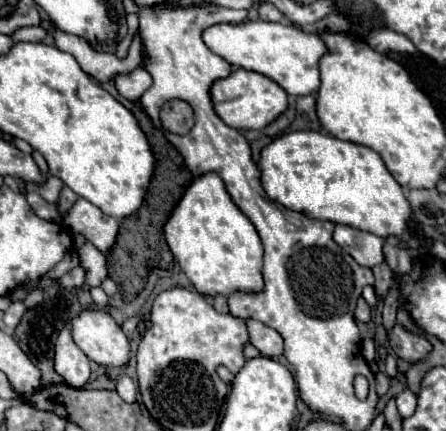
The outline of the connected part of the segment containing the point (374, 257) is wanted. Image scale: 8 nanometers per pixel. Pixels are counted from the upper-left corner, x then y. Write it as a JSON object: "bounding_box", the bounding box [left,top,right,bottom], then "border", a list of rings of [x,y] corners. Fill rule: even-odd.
{"bounding_box":[333,225,385,267],"border":[[[337,225],[333,239],[363,267],[375,267],[385,261],[385,255],[381,251],[383,239],[369,231],[361,231],[349,225]]]}

